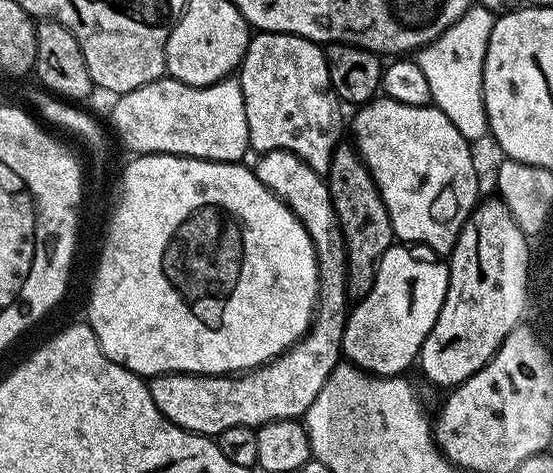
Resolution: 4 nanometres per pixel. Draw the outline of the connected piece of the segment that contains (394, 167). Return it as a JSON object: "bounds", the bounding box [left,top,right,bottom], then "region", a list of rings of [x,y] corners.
{"bounds":[350,95,482,255],"region":[[[380,95],[367,105],[359,106],[355,113],[356,118],[353,121],[351,118],[350,121],[350,133],[352,129],[353,137],[351,140],[356,152],[364,160],[364,166],[372,172],[374,183],[382,195],[382,203],[386,203],[393,238],[400,243],[423,247],[436,255],[451,254],[466,219],[475,211],[482,197],[480,177],[476,174],[476,161],[472,158],[473,146],[462,135],[462,131],[458,131],[458,127],[454,127],[454,123],[446,119],[442,110],[431,103],[398,103]]]}

